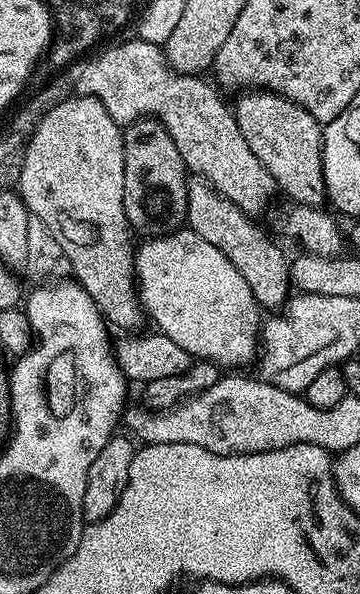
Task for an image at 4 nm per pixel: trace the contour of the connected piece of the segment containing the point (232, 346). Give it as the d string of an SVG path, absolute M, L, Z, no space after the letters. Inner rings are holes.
M178 229L172 235L149 237L142 243L145 244L142 247L140 244L135 251L137 294L141 296L146 316L157 326L154 328L171 337L171 341L194 360L210 359L222 369L241 369L244 363L252 364L259 354L259 328L263 315L251 293L251 285L243 281L239 269L235 269L215 245L203 241L203 237L188 229Z

